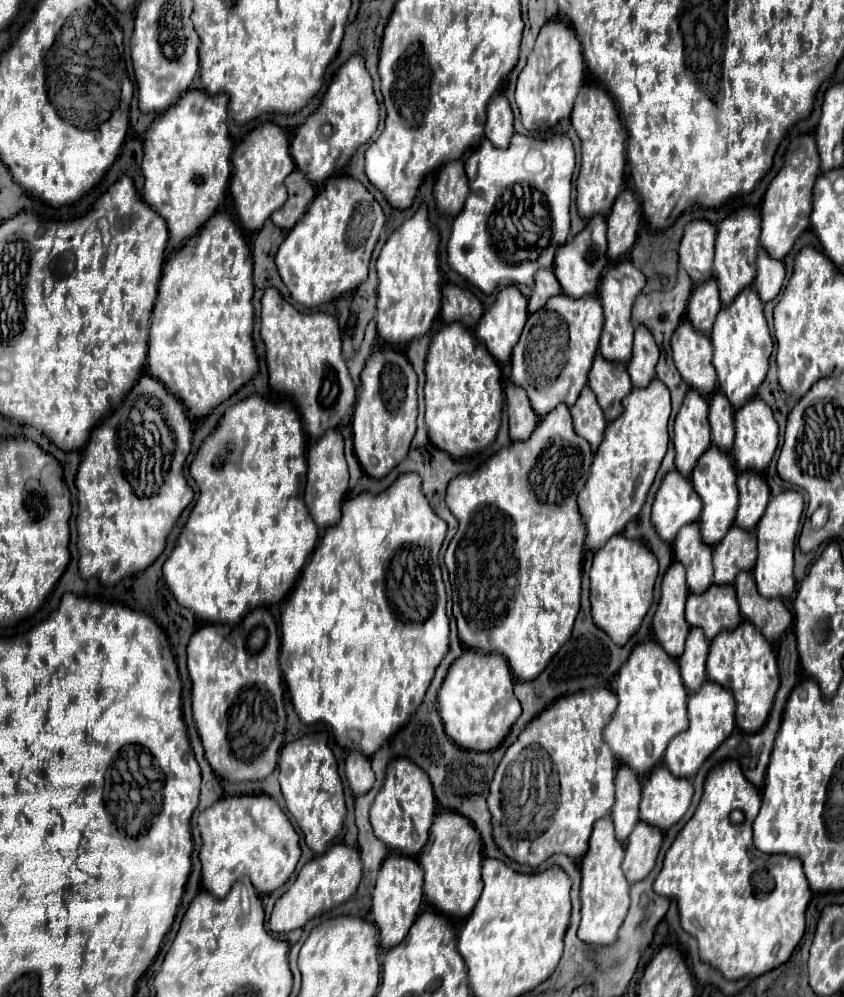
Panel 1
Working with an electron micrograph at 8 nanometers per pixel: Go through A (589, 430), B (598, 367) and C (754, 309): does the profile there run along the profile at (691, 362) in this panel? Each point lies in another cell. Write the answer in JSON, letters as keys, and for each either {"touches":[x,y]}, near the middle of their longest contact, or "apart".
{"A":"apart","B":"apart","C":{"touches":[712,362]}}

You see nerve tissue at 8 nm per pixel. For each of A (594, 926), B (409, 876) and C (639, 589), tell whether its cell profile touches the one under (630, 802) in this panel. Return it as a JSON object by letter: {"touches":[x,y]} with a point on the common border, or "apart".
{"A":{"touches":[614,831]},"B":"apart","C":"apart"}

